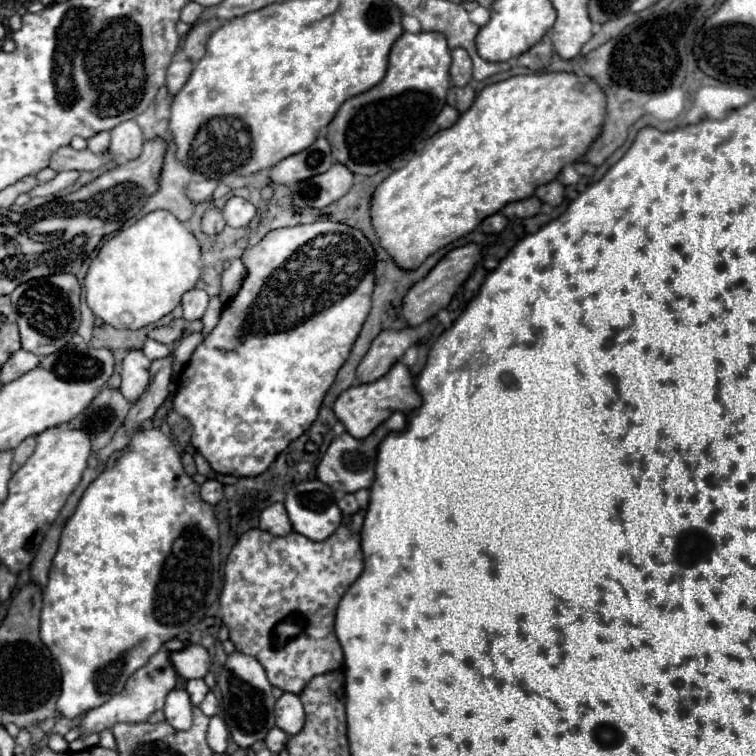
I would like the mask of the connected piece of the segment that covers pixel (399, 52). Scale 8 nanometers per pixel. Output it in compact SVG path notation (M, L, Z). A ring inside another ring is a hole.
M403 32L391 48L389 54L389 68L385 78L373 86L371 90L353 96L343 102L335 116L335 124L331 122L327 128L327 140L335 150L335 160L347 166L353 174L373 176L381 170L387 170L395 160L401 160L419 146L425 128L435 120L435 116L445 106L445 96L449 90L449 66L451 66L451 52L447 40L439 32Z

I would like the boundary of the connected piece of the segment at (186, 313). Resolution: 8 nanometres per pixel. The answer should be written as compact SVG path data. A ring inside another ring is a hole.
M193 288L193 290L185 292L185 296L183 296L183 318L187 322L201 320L205 310L207 310L207 304L209 304L209 296L205 290Z

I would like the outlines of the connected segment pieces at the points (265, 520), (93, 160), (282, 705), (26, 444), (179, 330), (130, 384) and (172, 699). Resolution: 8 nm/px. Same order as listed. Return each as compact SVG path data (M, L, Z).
M275 502L269 508L265 508L261 518L259 518L259 528L273 534L273 536L289 534L291 532L291 522L289 522L285 506L281 502Z
M63 146L63 148L53 152L49 166L57 172L59 170L95 170L95 168L101 168L109 160L115 160L115 156L111 156L109 152L95 156L89 150L77 152L71 146Z
M285 692L275 704L275 718L277 718L277 726L283 732L287 732L289 736L299 734L305 724L305 712L299 696Z
M33 436L27 438L27 440L23 440L23 442L13 450L13 466L11 466L11 470L17 472L17 470L29 460L31 452L35 452L35 438L33 438Z
M177 318L177 320L173 320L173 322L167 324L167 326L153 328L153 330L149 332L149 338L153 338L153 340L157 340L157 342L169 346L169 344L173 344L175 340L179 340L179 338L183 336L185 326L187 326L187 322L185 322L183 318Z
M141 350L139 352L129 352L123 360L121 394L131 404L135 404L149 386L149 366L151 366L151 360L147 360Z
M171 690L167 694L163 712L165 712L165 720L175 730L187 730L191 726L191 712L193 712L193 704L187 690Z

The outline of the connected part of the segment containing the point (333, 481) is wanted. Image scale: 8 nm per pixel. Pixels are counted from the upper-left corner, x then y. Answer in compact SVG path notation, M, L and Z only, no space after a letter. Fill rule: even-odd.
M395 412L389 420L385 420L371 436L367 436L365 440L355 440L351 434L343 432L341 438L333 440L331 446L327 448L323 460L317 466L317 478L331 486L333 490L341 490L341 492L357 492L361 488L369 488L373 484L375 478L375 460L377 460L377 444L393 430L403 430L407 426L407 416L403 412Z

